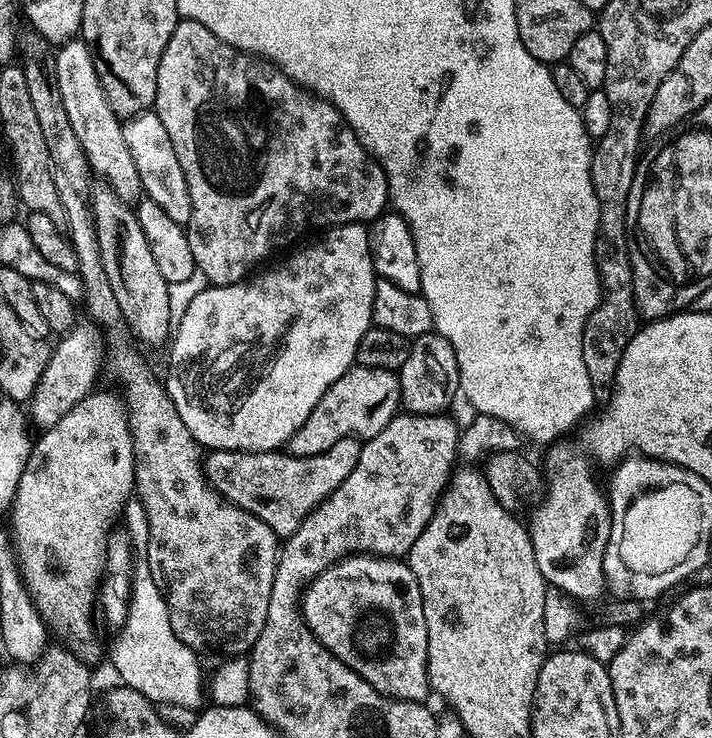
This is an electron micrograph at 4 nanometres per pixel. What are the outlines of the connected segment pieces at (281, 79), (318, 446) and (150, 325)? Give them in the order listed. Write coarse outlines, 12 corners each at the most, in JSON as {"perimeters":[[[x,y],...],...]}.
{"perimeters":[[[177,19],[154,111],[197,272],[389,207],[331,102]],[[353,366],[288,439],[317,456],[396,417],[397,373]],[[90,197],[102,264],[127,331],[165,347],[168,283],[133,205]]]}

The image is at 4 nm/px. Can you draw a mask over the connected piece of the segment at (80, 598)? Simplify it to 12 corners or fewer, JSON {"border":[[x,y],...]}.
{"border":[[123,399],[35,437],[10,509],[26,590],[96,666],[109,537],[133,499]]}

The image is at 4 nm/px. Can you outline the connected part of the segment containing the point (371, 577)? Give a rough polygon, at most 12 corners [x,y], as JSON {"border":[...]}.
{"border":[[353,554],[304,621],[383,696],[427,701],[422,594],[400,558]]}

